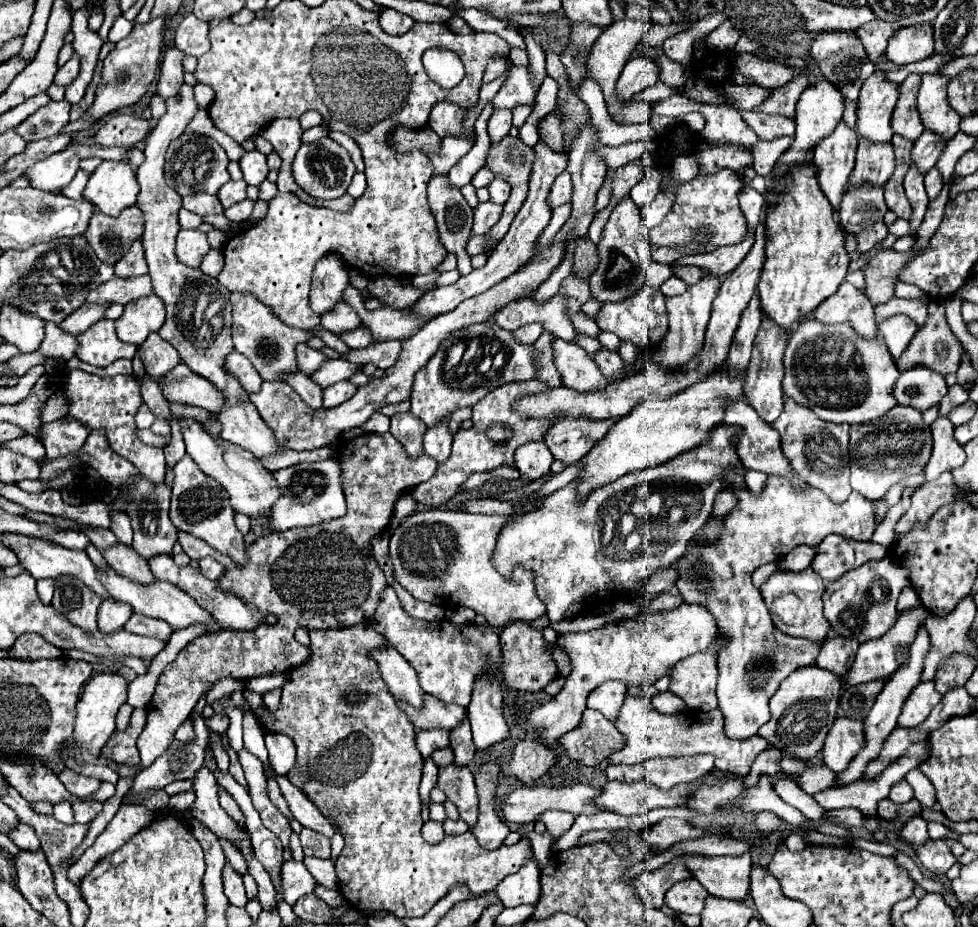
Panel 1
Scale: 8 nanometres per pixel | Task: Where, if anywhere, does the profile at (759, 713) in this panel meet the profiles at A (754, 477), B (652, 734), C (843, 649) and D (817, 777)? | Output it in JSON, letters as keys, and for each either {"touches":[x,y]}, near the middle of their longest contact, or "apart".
{"A":{"touches":[747,487]},"B":{"touches":[727,733]},"C":{"touches":[819,652]},"D":"apart"}

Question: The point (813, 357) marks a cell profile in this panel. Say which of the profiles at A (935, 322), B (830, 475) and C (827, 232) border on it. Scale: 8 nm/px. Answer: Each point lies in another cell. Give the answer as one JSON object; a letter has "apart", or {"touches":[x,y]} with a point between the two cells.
{"A":{"touches":[897,367]},"B":{"touches":[815,412]},"C":{"touches":[799,323]}}

